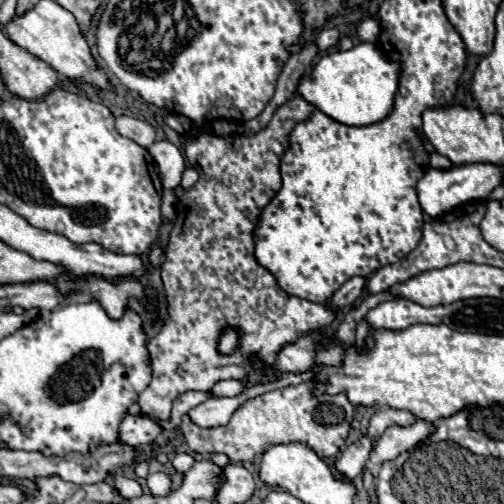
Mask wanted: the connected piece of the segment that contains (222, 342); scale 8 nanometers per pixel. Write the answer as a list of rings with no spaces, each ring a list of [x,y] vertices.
[[[226,328],[218,340],[218,352],[232,354],[236,352],[236,348],[240,348],[240,332],[236,328]]]

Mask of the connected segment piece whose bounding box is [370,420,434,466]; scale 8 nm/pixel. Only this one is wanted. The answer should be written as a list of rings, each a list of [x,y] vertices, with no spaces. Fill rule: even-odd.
[[[416,420],[408,428],[402,428],[402,426],[388,428],[384,432],[384,436],[380,436],[380,440],[376,440],[376,444],[370,452],[370,464],[380,466],[386,460],[394,460],[400,452],[410,450],[420,440],[424,440],[432,430],[434,430],[434,426],[424,420]]]

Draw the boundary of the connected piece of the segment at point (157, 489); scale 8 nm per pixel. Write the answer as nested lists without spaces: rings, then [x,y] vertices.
[[[156,472],[148,476],[148,488],[154,496],[166,496],[170,492],[172,478],[166,472]]]

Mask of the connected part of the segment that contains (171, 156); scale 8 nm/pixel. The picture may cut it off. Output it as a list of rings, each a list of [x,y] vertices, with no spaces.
[[[160,140],[160,142],[154,142],[148,150],[158,164],[164,188],[174,190],[180,184],[182,174],[186,170],[186,162],[180,148],[168,140]]]

